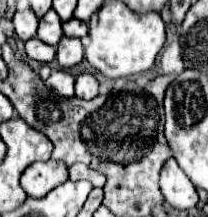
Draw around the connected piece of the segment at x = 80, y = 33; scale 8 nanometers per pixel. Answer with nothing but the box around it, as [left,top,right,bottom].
[63,18,87,38]

